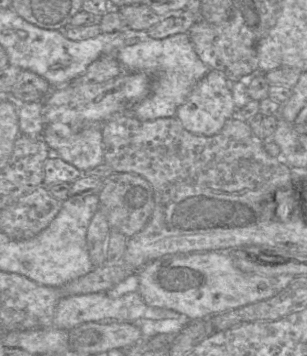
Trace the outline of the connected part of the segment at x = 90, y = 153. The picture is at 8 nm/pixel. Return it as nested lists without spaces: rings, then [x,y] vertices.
[[[63,123],[46,124],[42,139],[52,154],[82,172],[93,169],[104,162],[102,124],[88,123],[74,131]]]

